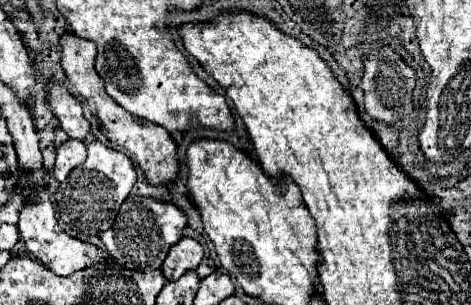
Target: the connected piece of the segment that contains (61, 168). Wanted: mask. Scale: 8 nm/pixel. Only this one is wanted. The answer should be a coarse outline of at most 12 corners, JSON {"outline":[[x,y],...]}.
{"outline":[[66,140],[56,150],[58,182],[86,160],[80,140]]}

